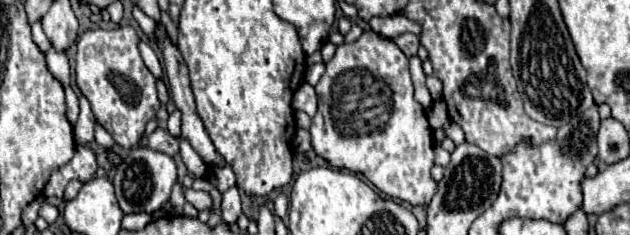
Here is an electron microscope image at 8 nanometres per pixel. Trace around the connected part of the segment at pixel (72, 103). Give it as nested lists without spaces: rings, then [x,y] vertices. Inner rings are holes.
[[[65,85],[65,99],[67,99],[67,119],[71,125],[75,125],[79,115],[79,101],[69,85]]]

